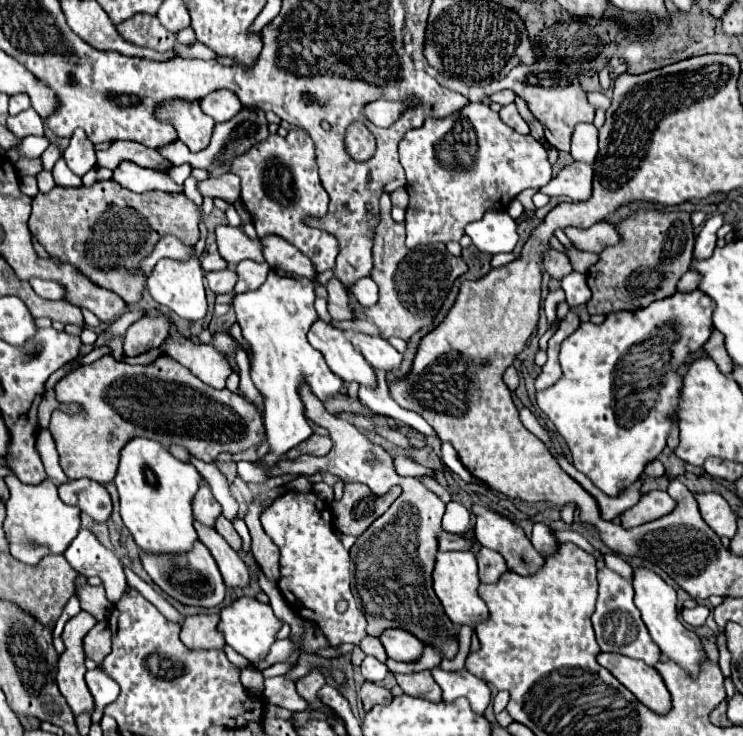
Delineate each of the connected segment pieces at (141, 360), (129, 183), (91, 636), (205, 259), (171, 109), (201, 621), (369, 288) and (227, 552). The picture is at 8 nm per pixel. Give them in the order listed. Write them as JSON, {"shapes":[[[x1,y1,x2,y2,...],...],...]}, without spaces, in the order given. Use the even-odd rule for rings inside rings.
{"shapes":[[[151,349,147,353,143,353,135,357,129,357,125,355,123,362,130,365,149,365,154,362,161,354,162,352,159,349]],[[123,161,113,171,113,181,121,183,123,187,131,191,149,191,149,189,163,189,163,191,173,191,173,193,183,193,183,185,177,185,171,177,165,173,157,173,151,169,137,167,135,163]],[[107,620,98,621,91,633,85,635,85,655,95,663,101,663,111,653,111,631]],[[203,251,203,253,197,255,197,261,203,267,203,271,219,271,219,269,225,269,227,267,227,263,217,253]],[[169,101,163,103,157,109,159,119,169,121,175,125,179,139,193,151,203,151,207,143,211,141,215,121,207,115,203,115,199,101,197,103,181,103,181,101]],[[189,615,181,623,181,641,189,649,223,649,225,639,217,631,219,617,211,615]],[[363,277,349,287,351,295,357,299,361,307,371,307,377,301,377,285,371,277]],[[195,521,193,523,199,541,211,551,211,555,215,557,219,571,225,579,227,587,245,587,249,585,251,579,251,571,245,565,245,561,241,559,241,555,237,551,233,551,227,541,215,531,215,527,203,527,203,523]]]}

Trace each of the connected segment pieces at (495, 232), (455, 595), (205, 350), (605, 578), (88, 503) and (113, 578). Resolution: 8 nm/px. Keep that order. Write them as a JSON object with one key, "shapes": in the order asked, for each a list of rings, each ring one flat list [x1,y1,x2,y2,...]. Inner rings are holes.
{"shapes":[[[487,211,483,219,473,221,465,227,465,235,471,237,473,245,481,253,511,253,517,243,517,223,507,211]],[[437,551,435,569,433,569,433,589,445,609,445,615,453,623,475,627,477,623,487,619,487,615,489,615,487,605,483,603,483,599,477,593,477,589,479,589,477,559,469,551,449,551,449,553]],[[171,327,171,335,161,345,161,351,175,357,175,361,185,365,193,375,215,389,221,389,233,373,227,359,223,359,211,345,195,345,191,339,179,335,175,327]],[[601,569,597,575,599,581,599,591,597,591,597,607,595,613,591,617,593,627,595,627,595,635,597,635,597,643,601,647,601,651,611,651,611,653,621,653,627,655,631,659,639,659,645,661,647,665,655,665,661,657,659,647,655,647,641,615,639,609,633,603,633,587,627,579,623,579,621,575,613,573,611,569]],[[77,479,59,485,59,497,67,505,79,507,83,513,99,523,105,523,111,515,111,497,103,485,91,479]],[[81,527,79,535,71,541,69,549,65,551,65,559,69,565,83,573,85,577,97,575,103,579,103,587,107,591,107,599,117,603,125,593,127,579,121,567,121,561,113,555,113,551,105,549,93,531]]]}

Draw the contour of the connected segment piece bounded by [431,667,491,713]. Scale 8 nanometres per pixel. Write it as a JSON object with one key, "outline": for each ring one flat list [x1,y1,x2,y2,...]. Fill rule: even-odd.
{"outline":[[433,667,431,673,433,673,435,683,443,691,443,701,453,703,459,697,467,697,471,703,471,709,475,713,483,713,487,709,487,705,491,701,491,691,483,679,475,677,467,669,449,673,439,667]]}

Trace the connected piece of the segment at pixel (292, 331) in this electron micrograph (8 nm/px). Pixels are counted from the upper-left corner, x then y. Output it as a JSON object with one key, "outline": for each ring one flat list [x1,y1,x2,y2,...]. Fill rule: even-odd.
{"outline":[[271,269,267,281,259,289,241,293,233,299,237,323,241,325,243,337,253,351,251,379,265,399,265,429,267,443,271,445,271,453,263,457,261,467,245,463,247,483,263,483,267,479,265,467,277,463,291,447,299,445,311,435,311,427,303,415,303,403,297,393,299,385,307,381,311,385,311,391,321,401,339,395,339,389,343,385,341,379,333,375,333,371,327,367,323,355,317,349,313,349,307,341,307,331,317,319,313,301,315,285,309,279,275,269]]}

